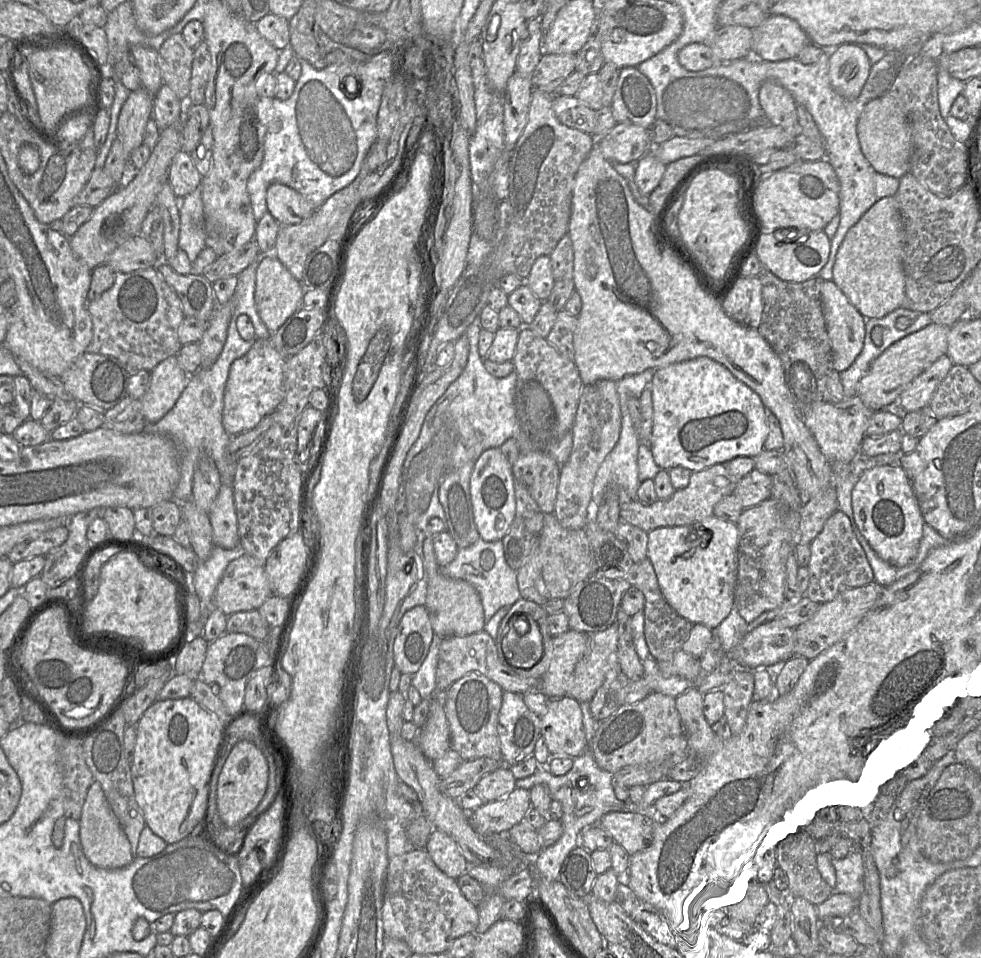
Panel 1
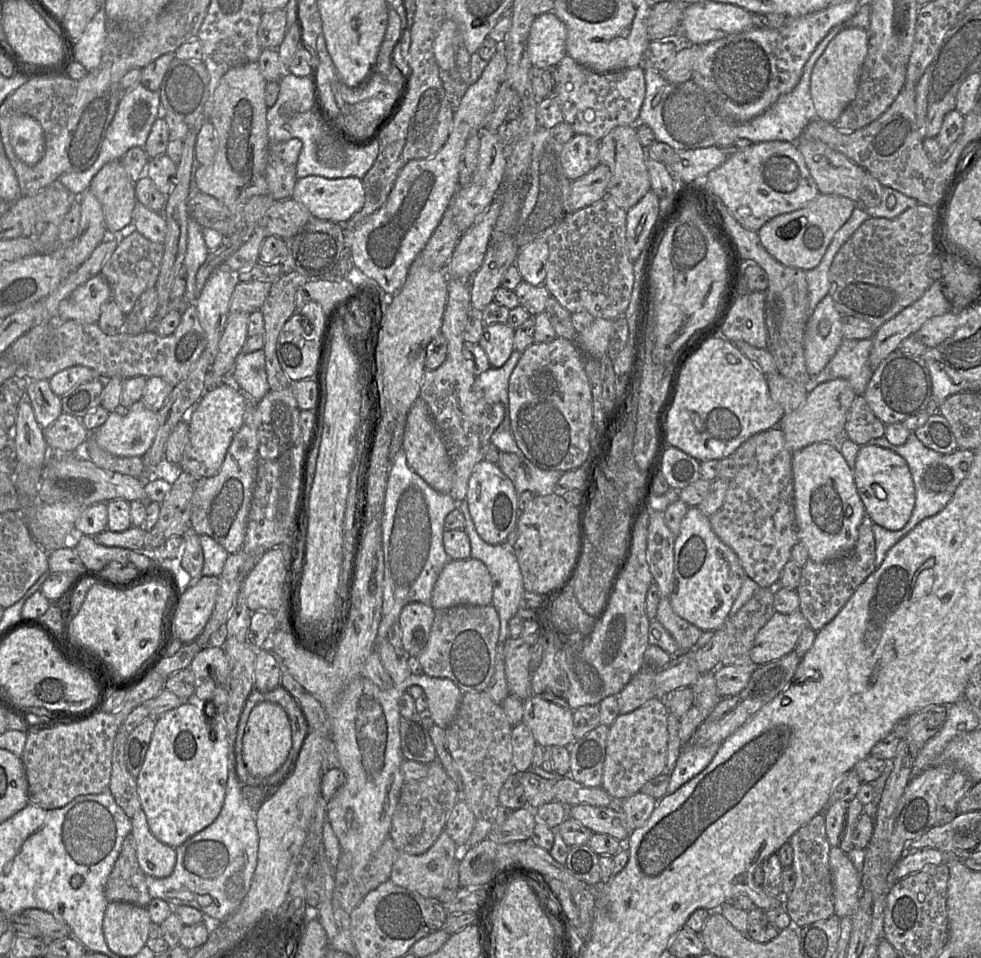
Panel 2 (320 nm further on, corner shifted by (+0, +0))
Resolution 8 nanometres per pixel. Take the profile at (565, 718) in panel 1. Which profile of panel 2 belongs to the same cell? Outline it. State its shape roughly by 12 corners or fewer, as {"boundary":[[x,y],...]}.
{"boundary":[[532,695],[521,723],[544,748],[569,748],[573,711]]}

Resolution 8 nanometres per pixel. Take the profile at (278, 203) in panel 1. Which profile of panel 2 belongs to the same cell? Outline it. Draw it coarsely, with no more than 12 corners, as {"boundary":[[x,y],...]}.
{"boundary":[[359,178],[297,180],[291,198],[344,225],[363,207]]}

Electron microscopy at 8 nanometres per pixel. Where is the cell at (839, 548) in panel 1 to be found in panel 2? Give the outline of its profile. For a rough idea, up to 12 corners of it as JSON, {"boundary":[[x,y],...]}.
{"boundary":[[872,522],[853,550],[808,559],[796,589],[815,631],[828,624],[876,570]]}

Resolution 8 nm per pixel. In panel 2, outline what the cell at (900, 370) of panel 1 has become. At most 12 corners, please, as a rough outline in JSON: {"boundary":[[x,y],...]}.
{"boundary":[[846,379],[817,385],[778,427],[795,452],[839,444],[856,393]]}

